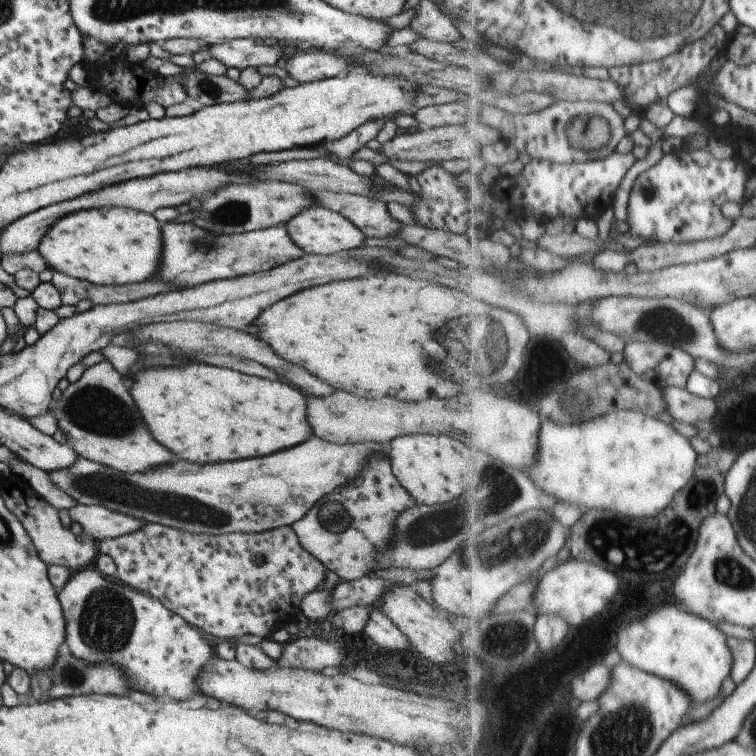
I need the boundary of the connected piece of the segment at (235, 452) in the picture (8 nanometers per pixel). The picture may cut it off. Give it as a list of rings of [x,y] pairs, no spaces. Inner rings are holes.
[[[191,364],[181,370],[155,368],[149,372],[139,372],[139,376],[133,380],[133,386],[129,386],[129,394],[133,394],[135,408],[139,410],[139,416],[143,418],[155,442],[187,462],[209,464],[265,456],[283,448],[291,448],[311,434],[303,414],[305,398],[295,388],[281,382],[247,376],[229,368]]]

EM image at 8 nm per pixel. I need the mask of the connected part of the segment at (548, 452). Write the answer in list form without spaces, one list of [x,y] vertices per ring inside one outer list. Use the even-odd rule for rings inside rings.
[[[621,409],[588,418],[577,426],[543,422],[543,452],[539,452],[539,462],[522,471],[554,500],[563,500],[583,508],[603,508],[615,513],[639,518],[656,517],[673,503],[675,495],[693,480],[699,456],[689,444],[687,437],[681,436],[671,424],[657,420],[653,415],[635,410]]]

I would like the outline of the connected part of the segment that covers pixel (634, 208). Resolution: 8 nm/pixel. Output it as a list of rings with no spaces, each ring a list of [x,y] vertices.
[[[682,147],[664,154],[658,163],[643,171],[634,181],[627,204],[629,236],[655,239],[652,243],[683,243],[711,240],[725,235],[733,226],[733,220],[725,218],[723,204],[741,202],[745,194],[747,178],[753,175],[746,162],[732,156],[727,159],[715,158],[709,149],[700,151]]]

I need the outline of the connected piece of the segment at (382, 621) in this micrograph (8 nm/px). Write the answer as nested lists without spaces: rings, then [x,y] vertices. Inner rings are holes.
[[[369,607],[365,622],[368,631],[367,638],[377,644],[378,648],[387,650],[401,650],[407,648],[408,640],[399,632],[399,629],[384,615],[381,610]]]

